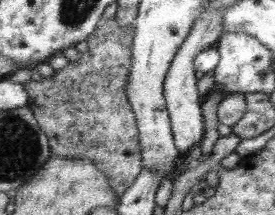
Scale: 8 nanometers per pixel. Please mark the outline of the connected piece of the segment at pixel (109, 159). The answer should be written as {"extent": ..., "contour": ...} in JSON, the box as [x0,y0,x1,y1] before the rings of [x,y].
{"extent":[24,18,142,199],"contour":[[[115,18],[107,19],[101,26],[97,26],[88,38],[86,52],[79,53],[79,58],[61,69],[53,70],[53,74],[42,77],[33,82],[24,82],[28,94],[27,106],[32,110],[36,121],[48,138],[51,154],[58,158],[81,158],[92,160],[98,170],[108,178],[108,186],[113,189],[115,198],[119,199],[125,190],[135,181],[142,170],[142,155],[140,154],[139,128],[136,126],[136,115],[128,102],[126,90],[128,88],[129,67],[132,65],[132,24],[127,28],[119,28]]]}

